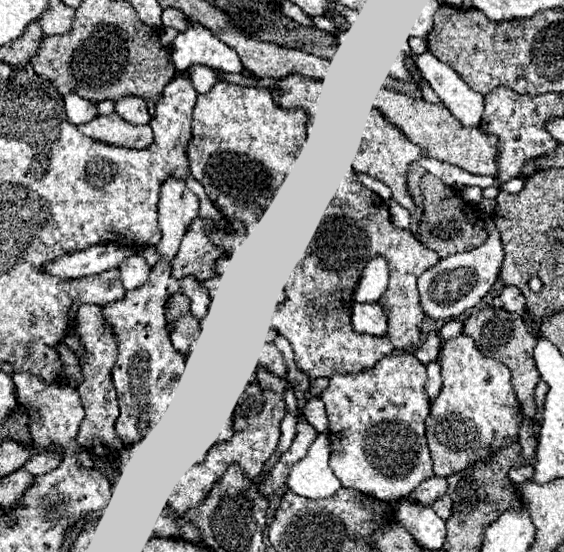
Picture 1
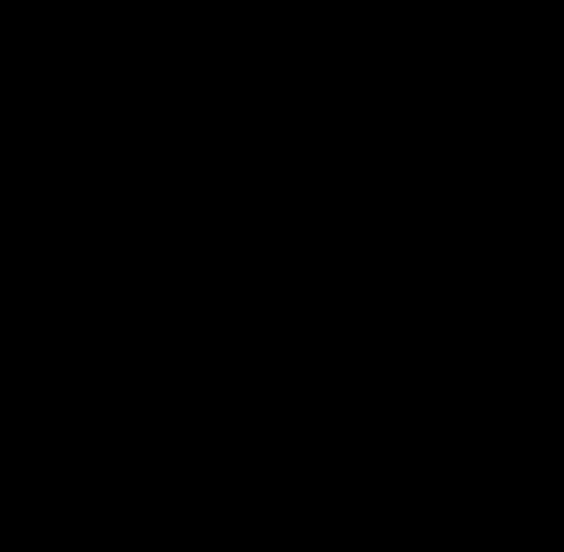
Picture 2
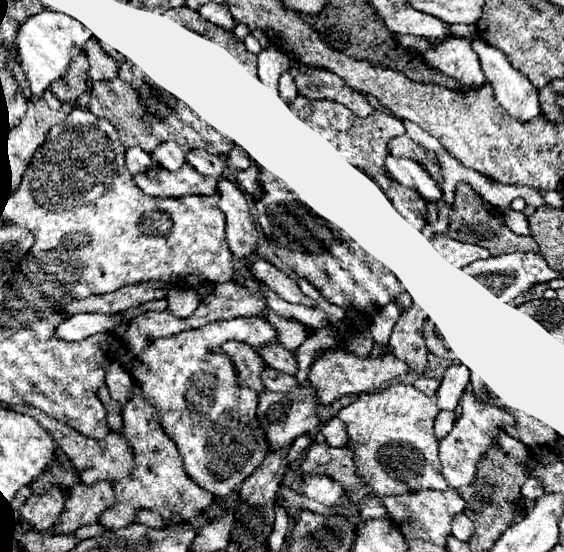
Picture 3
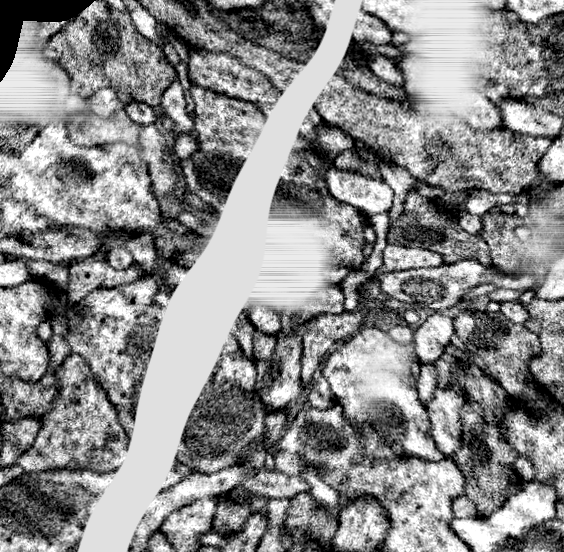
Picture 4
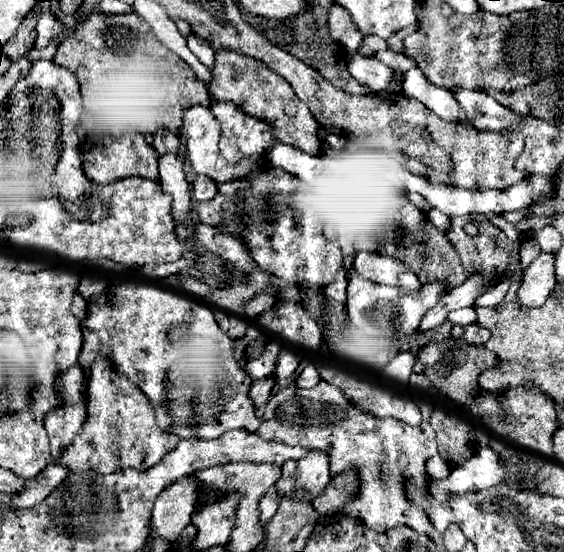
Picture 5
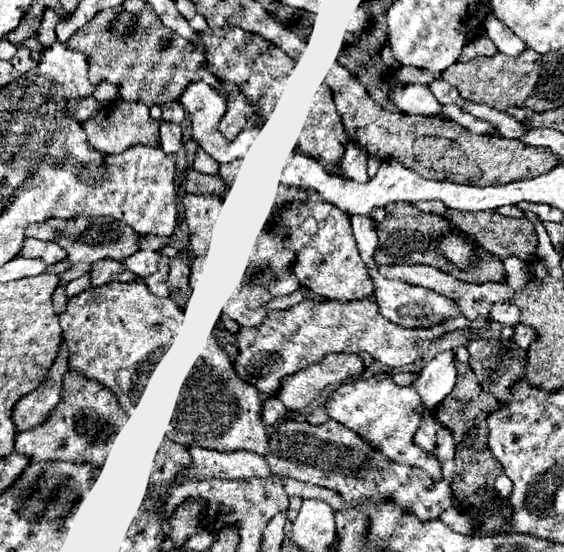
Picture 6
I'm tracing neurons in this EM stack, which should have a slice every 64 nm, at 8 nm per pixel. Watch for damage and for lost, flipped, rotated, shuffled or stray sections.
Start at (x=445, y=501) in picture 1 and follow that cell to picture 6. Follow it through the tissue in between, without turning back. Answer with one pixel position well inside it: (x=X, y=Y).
(x=459, y=523)

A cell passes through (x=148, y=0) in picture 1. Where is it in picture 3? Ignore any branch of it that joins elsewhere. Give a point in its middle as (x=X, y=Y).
(x=217, y=14)

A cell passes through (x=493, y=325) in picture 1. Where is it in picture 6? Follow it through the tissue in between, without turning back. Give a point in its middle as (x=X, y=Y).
(x=500, y=364)

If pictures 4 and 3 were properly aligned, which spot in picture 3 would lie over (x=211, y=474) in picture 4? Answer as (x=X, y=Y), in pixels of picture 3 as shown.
(x=229, y=495)

